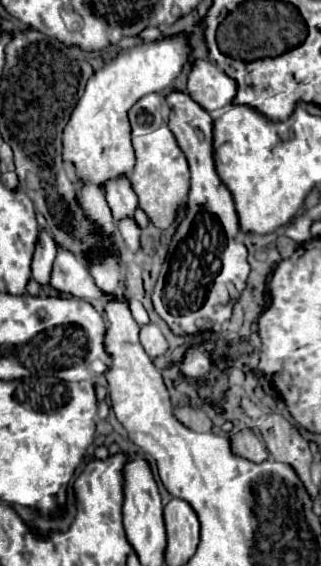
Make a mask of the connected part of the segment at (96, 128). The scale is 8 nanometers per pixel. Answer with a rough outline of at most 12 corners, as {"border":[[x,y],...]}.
{"border":[[185,34],[123,50],[63,132],[77,186],[129,176],[127,110],[181,74]]}

